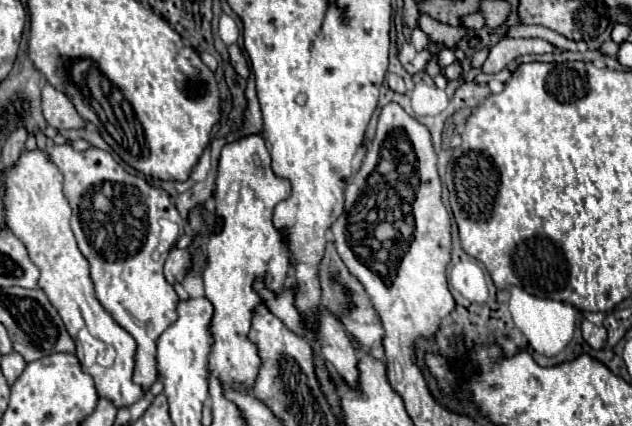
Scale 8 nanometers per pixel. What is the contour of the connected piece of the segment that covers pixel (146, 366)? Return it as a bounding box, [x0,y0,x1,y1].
[51,143,185,391]

